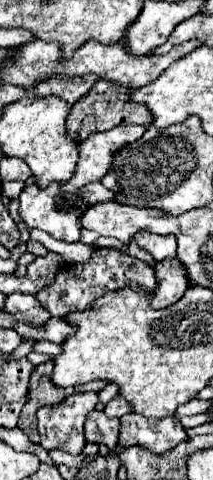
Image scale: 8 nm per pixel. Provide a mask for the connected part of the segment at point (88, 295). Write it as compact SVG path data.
M98 248L92 252L92 256L86 262L62 266L62 270L56 274L54 284L44 288L36 296L52 316L66 316L70 312L84 312L84 310L92 308L94 300L100 298L100 294L114 292L124 286L130 286L130 288L142 286L144 290L154 292L156 284L158 284L158 280L156 280L154 266L150 266L148 262L130 258L128 254L114 250L114 248Z

